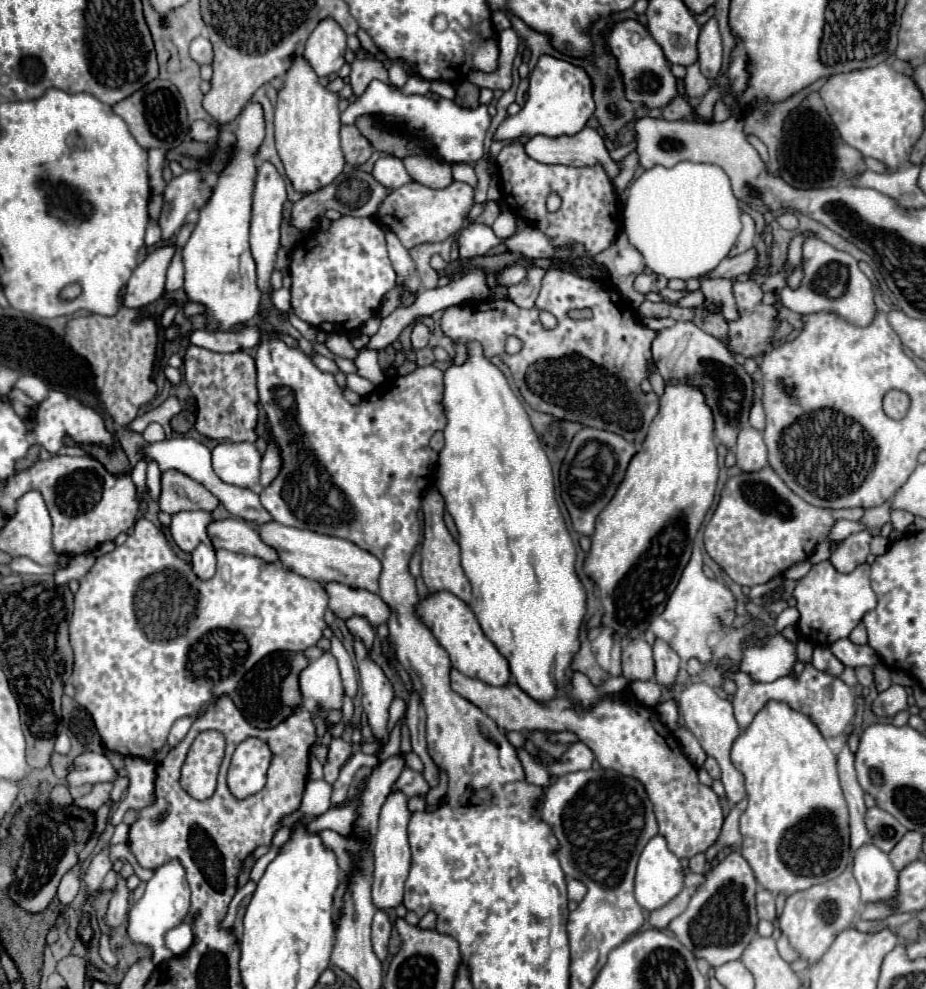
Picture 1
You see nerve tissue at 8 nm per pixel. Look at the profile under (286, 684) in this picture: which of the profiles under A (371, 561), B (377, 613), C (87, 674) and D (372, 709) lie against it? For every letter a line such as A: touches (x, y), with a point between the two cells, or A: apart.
A: apart
B: apart
C: touches (263, 658)
D: apart

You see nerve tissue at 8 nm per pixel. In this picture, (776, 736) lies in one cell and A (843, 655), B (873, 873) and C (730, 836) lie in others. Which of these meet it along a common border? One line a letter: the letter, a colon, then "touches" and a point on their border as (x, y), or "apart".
A: apart
B: touches (850, 860)
C: touches (739, 823)

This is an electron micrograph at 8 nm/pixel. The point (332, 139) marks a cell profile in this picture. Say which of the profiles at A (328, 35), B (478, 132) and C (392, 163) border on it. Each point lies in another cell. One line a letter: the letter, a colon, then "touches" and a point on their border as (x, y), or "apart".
A: touches (311, 67)
B: touches (340, 117)
C: apart

